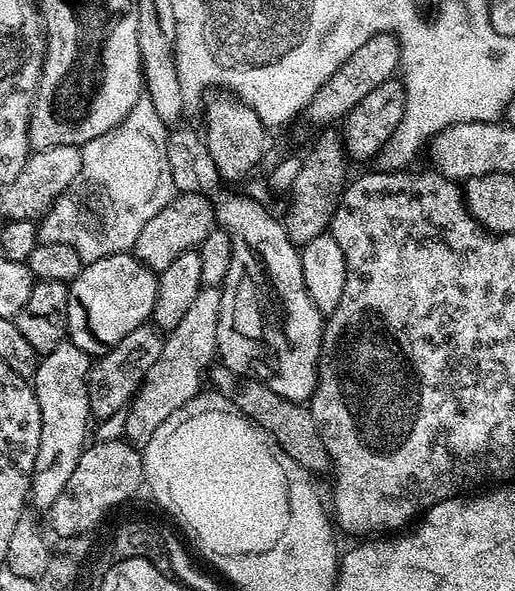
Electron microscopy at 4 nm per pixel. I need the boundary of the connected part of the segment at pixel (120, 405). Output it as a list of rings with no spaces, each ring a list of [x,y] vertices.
[[[146,322],[139,325],[123,342],[110,348],[92,361],[87,382],[89,395],[89,414],[94,421],[104,422],[113,416],[120,416],[129,407],[129,401],[141,388],[145,375],[159,362],[159,354],[165,345],[165,336],[152,323]]]

